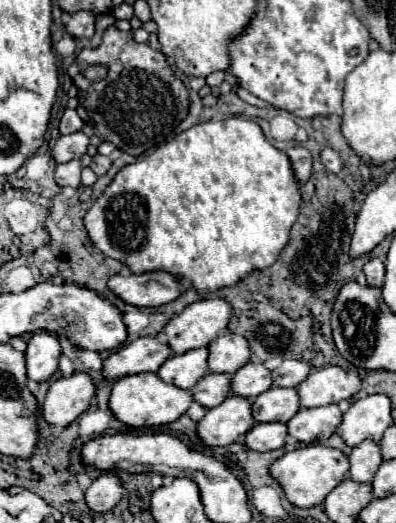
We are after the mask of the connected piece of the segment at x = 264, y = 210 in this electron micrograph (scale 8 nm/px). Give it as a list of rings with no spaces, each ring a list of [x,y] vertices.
[[[230,117],[224,121],[208,121],[208,123],[198,123],[194,127],[190,127],[188,131],[182,131],[178,137],[171,141],[160,145],[150,157],[144,157],[142,161],[136,161],[132,165],[122,167],[114,181],[108,185],[108,189],[96,199],[94,207],[86,213],[84,217],[84,227],[90,235],[90,239],[94,241],[94,245],[112,259],[118,259],[122,263],[126,263],[132,273],[146,273],[146,271],[170,271],[174,275],[178,275],[180,279],[186,279],[192,283],[192,287],[200,293],[206,291],[216,291],[220,287],[230,287],[236,285],[244,275],[248,275],[254,269],[266,269],[270,267],[276,257],[280,255],[280,251],[284,249],[284,245],[288,243],[290,237],[290,229],[298,217],[302,205],[302,195],[300,195],[300,183],[296,179],[296,173],[292,169],[292,161],[290,157],[276,149],[274,145],[270,145],[260,129],[258,123],[250,121],[250,119],[240,119],[240,117]]]

